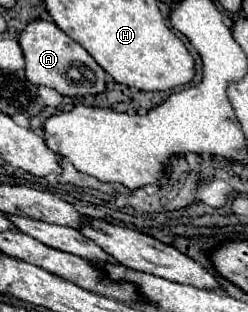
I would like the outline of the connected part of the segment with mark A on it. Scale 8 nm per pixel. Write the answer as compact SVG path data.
M36 19L26 25L18 39L24 59L26 59L26 79L34 85L46 85L56 89L58 93L70 97L96 95L106 89L106 73L104 69L90 57L90 53L70 39L56 23Z

